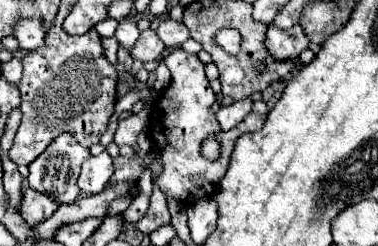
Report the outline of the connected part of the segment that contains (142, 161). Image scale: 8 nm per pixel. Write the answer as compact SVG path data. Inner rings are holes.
M181 47L173 49L169 57L163 59L163 63L171 71L171 83L163 89L163 93L153 101L151 105L151 117L149 117L149 139L151 139L151 151L145 157L127 159L123 155L113 157L115 173L109 179L109 185L117 185L117 181L139 181L143 169L151 169L153 159L157 159L163 165L163 171L155 179L157 187L165 193L167 199L177 199L179 205L191 205L193 201L199 201L203 197L211 197L221 181L221 177L227 171L229 157L235 145L235 139L243 133L259 131L265 123L265 117L259 113L249 113L239 125L235 125L229 131L219 131L217 117L211 111L211 105L215 103L215 93L205 77L203 63L197 55L185 53ZM209 135L215 135L221 143L221 157L217 161L207 161L201 157L201 141Z

